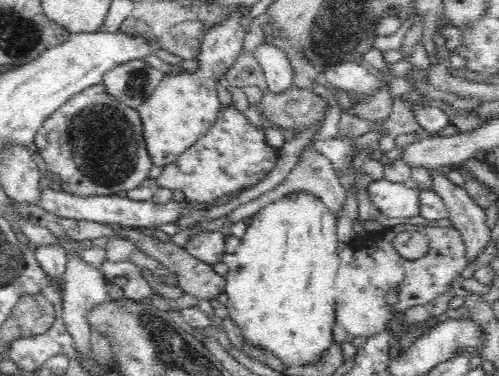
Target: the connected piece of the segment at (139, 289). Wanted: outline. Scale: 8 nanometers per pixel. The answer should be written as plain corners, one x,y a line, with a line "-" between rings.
129,259
121,261
121,263
109,263
105,260
105,263
103,263
103,277
106,280
111,280
116,276
127,277
128,282
124,289
125,296
138,300
145,299
145,301
159,299
155,287
143,275
141,266
132,263

